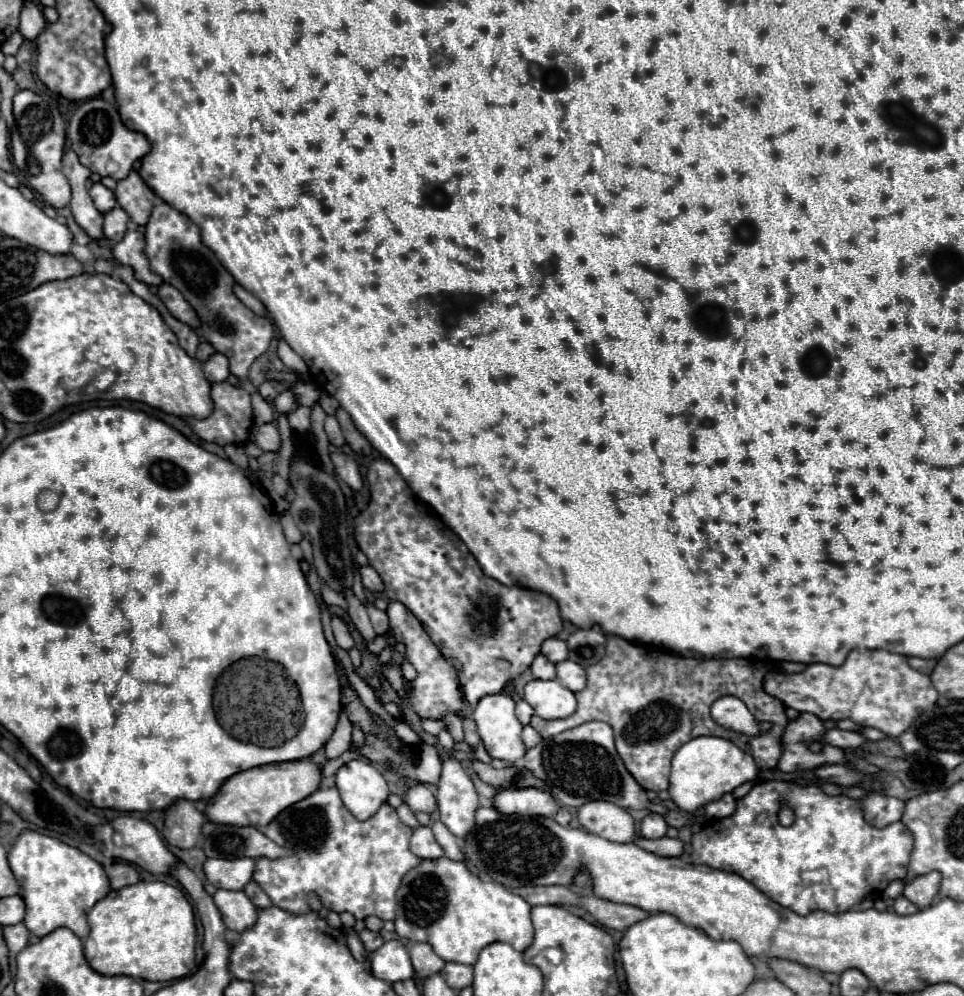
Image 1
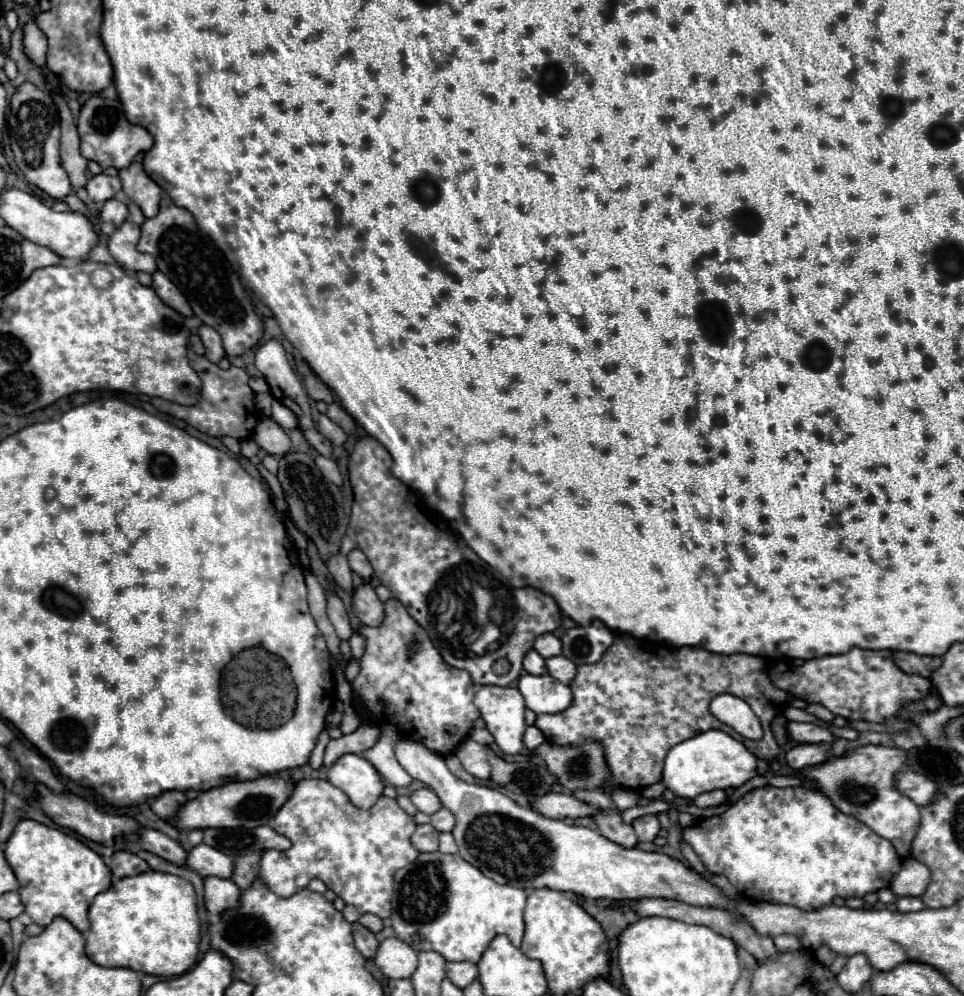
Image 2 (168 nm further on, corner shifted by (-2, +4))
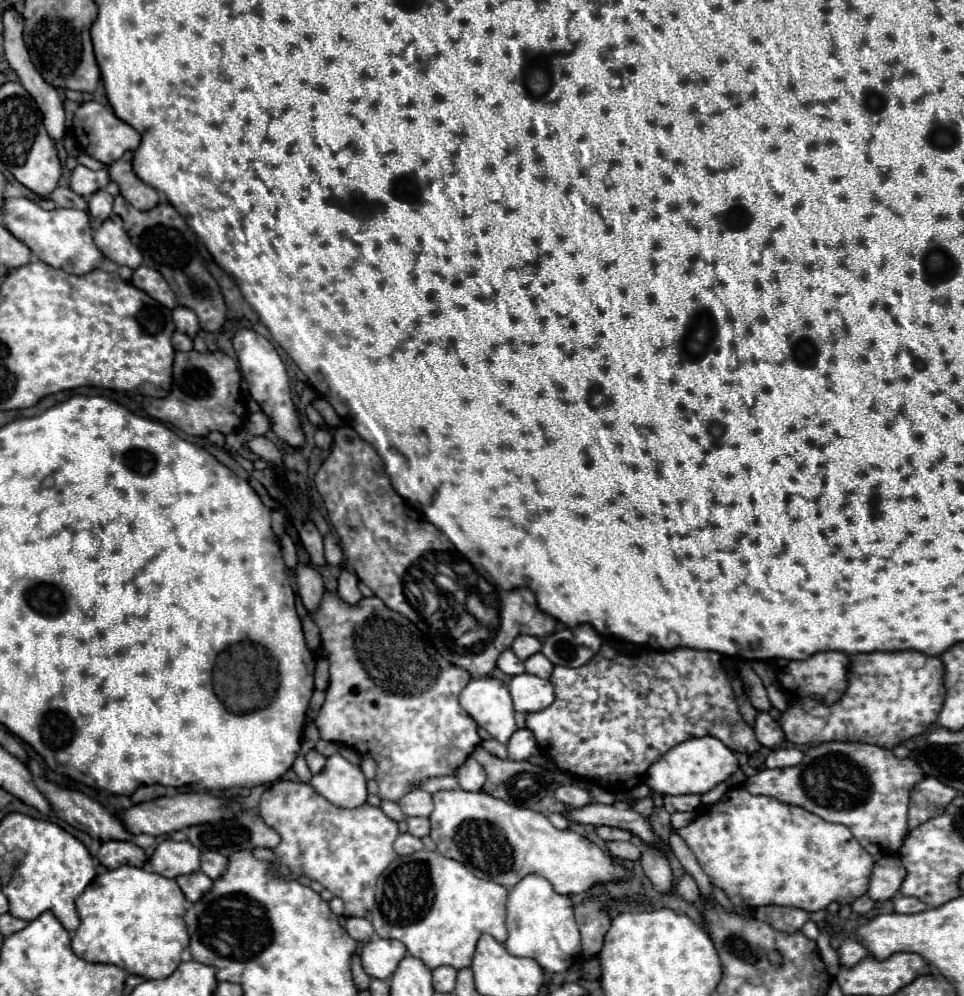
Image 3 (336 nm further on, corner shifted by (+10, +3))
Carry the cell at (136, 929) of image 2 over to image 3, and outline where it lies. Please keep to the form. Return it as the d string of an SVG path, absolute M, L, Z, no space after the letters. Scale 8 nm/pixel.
M123 866L97 874L95 880L77 898L77 912L81 918L73 936L73 952L87 962L115 964L129 974L143 978L167 978L181 964L181 952L189 946L189 934L185 926L185 896L175 880L147 872L135 866Z

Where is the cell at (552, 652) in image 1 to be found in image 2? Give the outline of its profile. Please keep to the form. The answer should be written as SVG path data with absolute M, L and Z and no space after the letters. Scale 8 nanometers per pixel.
M545 633L545 635L539 635L539 637L535 639L533 649L535 649L535 651L541 655L541 657L549 659L549 657L561 655L563 645L561 645L561 641L559 641L559 639L557 639L553 633Z

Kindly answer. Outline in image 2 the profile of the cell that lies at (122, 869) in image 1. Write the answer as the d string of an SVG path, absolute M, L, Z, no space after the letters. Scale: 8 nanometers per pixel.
M115 851L113 853L113 861L111 861L111 873L115 879L123 879L123 877L129 877L129 875L139 875L139 873L145 873L149 871L149 865L133 855L133 853L127 853L127 851Z

